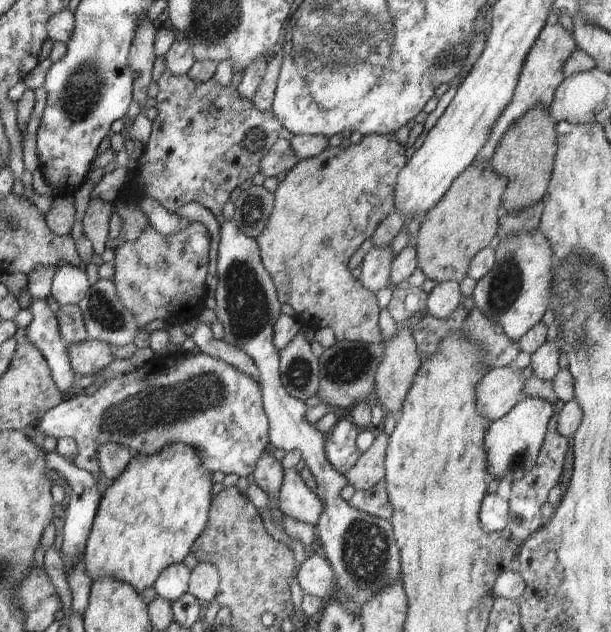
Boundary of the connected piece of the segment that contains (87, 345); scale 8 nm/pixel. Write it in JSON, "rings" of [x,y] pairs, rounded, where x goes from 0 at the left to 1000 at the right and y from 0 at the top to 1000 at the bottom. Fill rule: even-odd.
{"rings":[[[144,536],[110,546],[115,576],[123,589],[151,593],[177,579],[183,570],[183,557],[177,543]]]}

